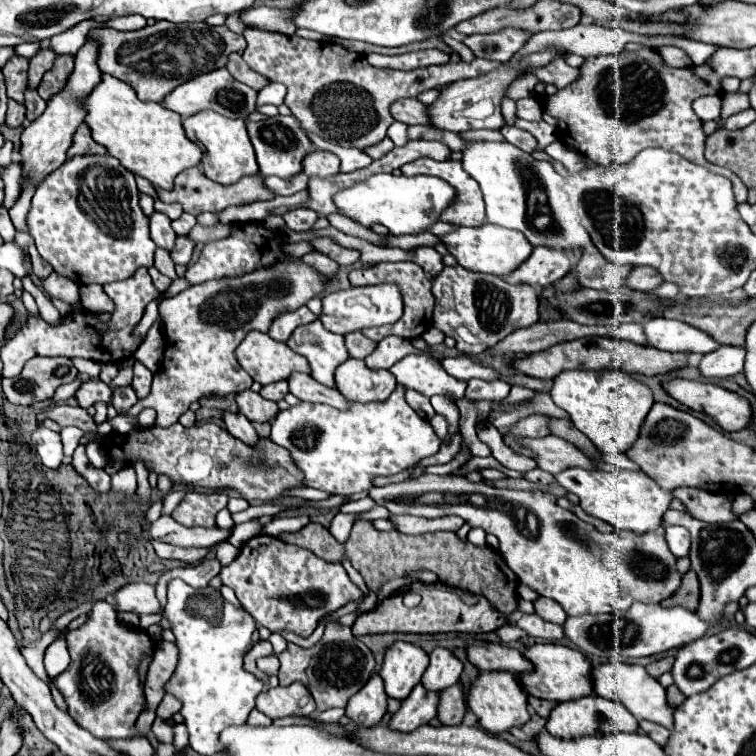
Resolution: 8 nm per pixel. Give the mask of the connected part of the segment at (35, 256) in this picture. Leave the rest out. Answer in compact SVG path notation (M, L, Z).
M33 241L29 243L27 251L29 251L29 255L31 255L33 273L35 273L39 279L47 279L47 277L53 273L53 267L51 267L47 261L43 261L43 257L37 253L37 249L35 249L35 243L33 243Z

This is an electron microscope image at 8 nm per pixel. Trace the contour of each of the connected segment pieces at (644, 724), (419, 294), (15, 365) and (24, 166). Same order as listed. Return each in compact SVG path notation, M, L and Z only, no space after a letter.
M639 721L639 727L655 741L655 743L659 743L659 745L665 745L667 743L667 739L669 739L669 731L663 727L663 725L655 725L655 723L651 723L651 721Z
M377 263L371 267L361 267L361 269L353 269L349 273L349 281L353 287L365 287L365 285L381 285L381 283L393 283L401 287L403 293L403 301L405 301L405 313L403 317L395 323L395 325L381 325L381 327L371 327L371 329L363 329L361 333L367 335L369 339L375 339L377 343L389 335L397 335L403 339L415 339L421 337L423 331L431 329L433 325L433 307L435 307L435 299L431 293L431 281L427 279L425 271L415 265L415 263Z
M143 267L125 281L107 283L103 287L103 291L115 303L115 309L111 311L111 319L105 323L99 321L97 315L89 313L89 311L71 311L57 325L49 325L39 315L27 313L27 317L19 325L17 333L11 339L7 339L1 347L3 377L17 377L21 373L23 365L35 355L83 357L83 359L91 359L97 363L119 363L119 361L129 359L141 343L139 335L135 335L135 325L141 321L147 303L157 299L161 293L155 289L147 269L143 269Z
M89 41L85 43L77 57L75 57L75 69L69 75L65 89L55 95L51 99L51 103L47 103L47 109L41 117L37 117L27 129L23 129L21 135L21 177L23 179L31 179L33 185L37 187L47 175L51 175L51 171L59 169L65 161L67 161L67 149L71 147L73 141L73 133L77 131L77 127L83 123L83 107L81 103L85 101L85 97L93 91L93 87L101 81L101 71L97 67L97 43Z

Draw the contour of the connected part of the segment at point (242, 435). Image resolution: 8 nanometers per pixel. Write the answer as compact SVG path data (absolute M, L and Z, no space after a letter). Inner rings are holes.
M225 413L225 415L223 415L223 421L225 421L225 425L227 425L227 431L229 431L235 439L239 439L239 441L243 441L243 443L247 443L247 445L255 445L255 443L259 441L257 431L253 429L251 421L249 421L245 415L241 415L241 413Z

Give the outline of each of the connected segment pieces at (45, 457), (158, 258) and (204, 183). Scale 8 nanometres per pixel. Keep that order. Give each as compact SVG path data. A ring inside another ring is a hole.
M39 427L33 433L33 445L37 447L37 453L41 457L41 463L49 469L57 469L63 461L63 447L61 447L61 439L59 433L47 429L47 427Z
M157 249L157 251L155 251L155 267L157 267L163 275L171 277L173 281L177 279L175 263L171 263L171 257L169 257L169 253L167 253L165 249Z
M189 167L187 171L181 171L175 177L175 187L171 191L163 191L159 187L155 187L155 189L157 189L157 197L163 203L181 203L183 211L191 213L191 215L199 215L203 211L223 211L231 205L249 205L255 201L269 201L275 197L275 195L271 195L271 191L267 191L267 187L263 187L261 175L243 177L233 185L219 185L219 183L207 179L199 167Z

